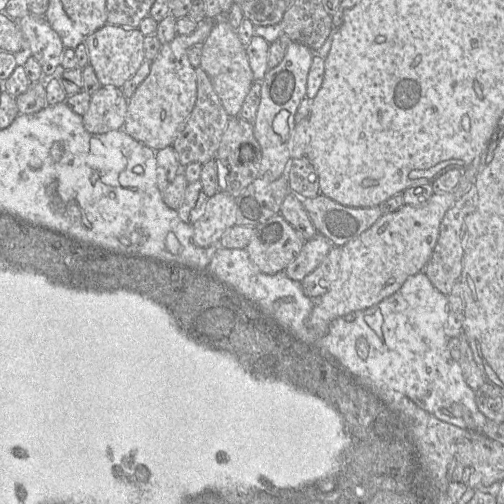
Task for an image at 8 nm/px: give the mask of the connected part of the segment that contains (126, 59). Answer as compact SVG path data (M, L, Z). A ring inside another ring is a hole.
M108 23L85 37L83 43L87 47L89 65L93 67L101 86L122 88L125 82L135 75L146 60L144 38L138 28L123 28Z

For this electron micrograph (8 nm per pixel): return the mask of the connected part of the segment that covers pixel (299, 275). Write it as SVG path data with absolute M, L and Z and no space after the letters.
M317 233L304 243L298 256L286 267L286 275L292 280L302 282L320 265L332 246L328 238Z

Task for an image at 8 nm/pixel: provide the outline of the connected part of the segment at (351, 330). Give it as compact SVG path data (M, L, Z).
M422 271L413 276L409 276L402 287L396 293L382 300L378 304L370 308L351 313L355 313L355 320L353 322L348 322L342 317L336 318L330 323L327 333L319 339L319 350L323 355L332 355L336 359L338 364L345 368L352 376L356 377L357 379L363 380L365 384L373 383L378 384L379 386L382 386L386 389L402 390L419 407L443 422L447 422L466 430L471 430L475 432L483 431L483 428L488 419L479 410L476 403L475 391L466 383L462 374L460 364L458 361L452 358L448 347L448 337L445 334L445 324L449 316L448 296L441 293L437 288L435 288L425 272Z

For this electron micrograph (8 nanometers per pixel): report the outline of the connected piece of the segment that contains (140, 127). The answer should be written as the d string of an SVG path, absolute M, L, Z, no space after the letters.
M204 19L191 34L177 34L170 42L163 44L151 62L148 76L128 100L124 131L155 152L173 145L195 106L197 79L195 68L188 59L188 50L194 45L202 45L215 22L216 19Z

